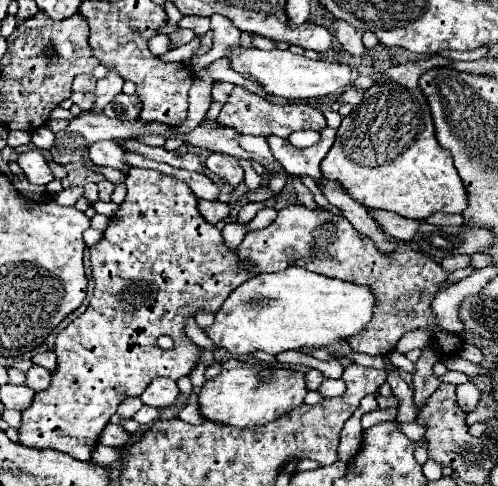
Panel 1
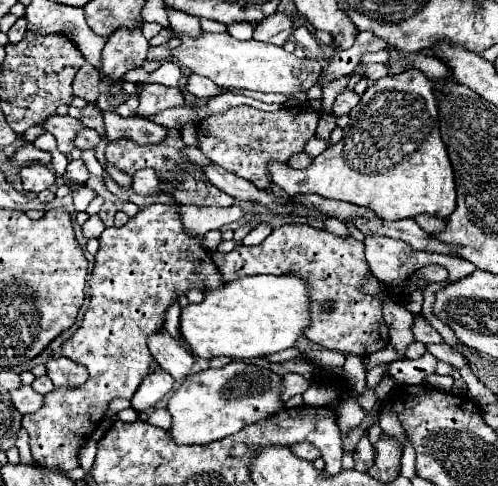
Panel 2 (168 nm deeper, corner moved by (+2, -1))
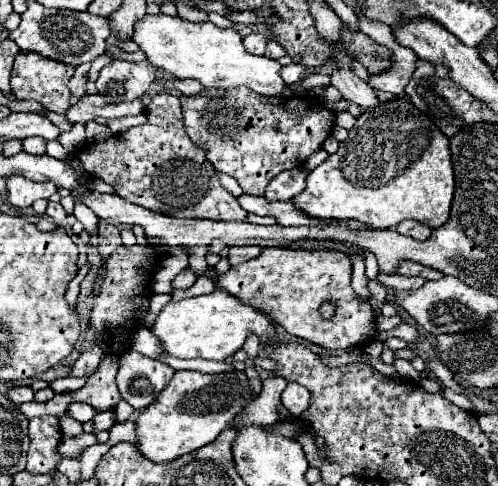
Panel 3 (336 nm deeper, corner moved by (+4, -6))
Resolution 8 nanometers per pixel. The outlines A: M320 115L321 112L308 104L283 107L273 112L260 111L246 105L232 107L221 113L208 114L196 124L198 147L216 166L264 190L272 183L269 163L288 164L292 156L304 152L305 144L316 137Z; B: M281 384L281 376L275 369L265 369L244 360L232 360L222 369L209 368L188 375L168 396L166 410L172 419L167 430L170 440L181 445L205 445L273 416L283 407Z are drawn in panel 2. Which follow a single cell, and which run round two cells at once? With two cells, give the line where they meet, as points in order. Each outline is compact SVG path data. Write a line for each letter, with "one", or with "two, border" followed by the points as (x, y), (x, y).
A: one
B: one

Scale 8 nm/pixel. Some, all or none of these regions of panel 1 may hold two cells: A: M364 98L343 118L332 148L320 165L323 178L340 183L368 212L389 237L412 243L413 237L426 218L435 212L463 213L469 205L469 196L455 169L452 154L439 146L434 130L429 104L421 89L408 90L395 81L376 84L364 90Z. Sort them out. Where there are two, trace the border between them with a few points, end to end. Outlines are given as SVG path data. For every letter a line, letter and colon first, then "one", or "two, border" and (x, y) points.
A: two, border (368, 209), (389, 209), (405, 217), (421, 219), (423, 221)

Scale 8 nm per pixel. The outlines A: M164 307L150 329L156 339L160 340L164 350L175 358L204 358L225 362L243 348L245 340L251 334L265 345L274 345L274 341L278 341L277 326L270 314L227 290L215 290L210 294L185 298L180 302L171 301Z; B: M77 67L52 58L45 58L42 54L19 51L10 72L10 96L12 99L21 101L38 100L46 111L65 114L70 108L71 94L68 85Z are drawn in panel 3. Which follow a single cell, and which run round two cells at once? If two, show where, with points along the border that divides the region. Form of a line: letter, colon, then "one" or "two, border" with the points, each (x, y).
A: one
B: one

